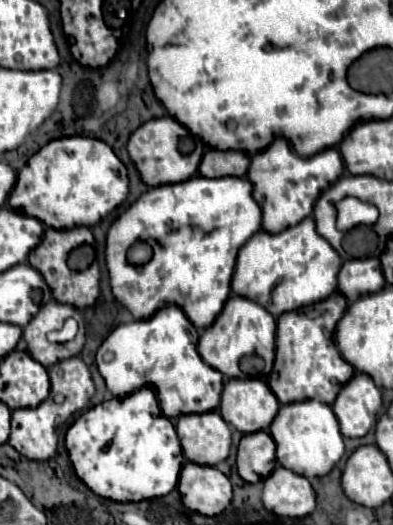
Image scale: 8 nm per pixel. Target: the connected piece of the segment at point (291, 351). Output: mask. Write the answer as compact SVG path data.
M333 292L323 302L299 308L297 312L285 312L277 320L277 356L273 372L269 374L269 386L281 404L301 400L321 400L333 404L339 390L353 378L355 368L345 362L339 350L333 346L331 334L337 322L347 310L347 300L341 292Z

